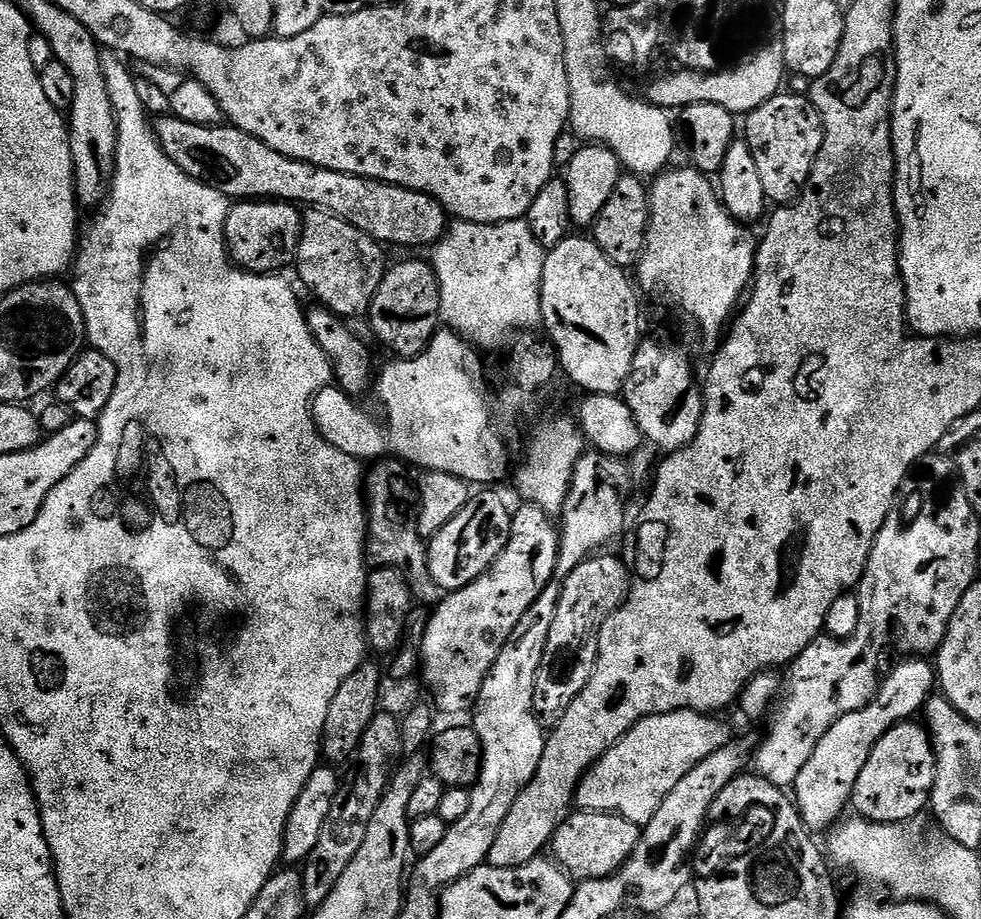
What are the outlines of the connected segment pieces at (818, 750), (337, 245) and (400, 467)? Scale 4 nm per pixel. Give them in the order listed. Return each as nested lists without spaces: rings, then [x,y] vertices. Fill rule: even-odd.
[[[908,658],[889,674],[876,704],[865,703],[857,712],[847,712],[829,726],[826,734],[807,753],[808,761],[799,765],[800,773],[796,776],[794,803],[809,832],[819,834],[837,823],[835,820],[843,814],[844,807],[849,807],[858,774],[862,774],[862,766],[866,766],[874,746],[894,725],[911,721],[915,717],[912,715],[923,709],[933,695],[937,680],[938,673],[927,659]]]
[[[308,208],[302,216],[300,229],[300,245],[296,251],[294,269],[300,275],[300,280],[317,296],[319,303],[336,313],[338,316],[353,318],[363,317],[368,307],[372,305],[372,299],[376,297],[376,291],[386,271],[384,264],[385,245],[375,240],[370,234],[358,230],[348,220],[343,220],[338,214],[334,214],[329,208]]]
[[[380,458],[366,472],[366,515],[368,535],[366,552],[376,566],[399,568],[414,585],[414,592],[429,606],[441,599],[442,589],[432,580],[428,569],[428,553],[425,541],[416,530],[418,492],[407,480],[409,465],[395,458]],[[372,468],[372,469],[371,469]],[[373,560],[373,561],[372,561]]]

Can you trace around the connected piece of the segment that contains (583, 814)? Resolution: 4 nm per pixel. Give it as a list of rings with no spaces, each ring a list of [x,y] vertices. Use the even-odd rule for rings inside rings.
[[[576,810],[552,835],[550,852],[556,863],[572,877],[573,881],[601,880],[624,867],[640,842],[641,831],[641,825],[615,816],[613,812]]]

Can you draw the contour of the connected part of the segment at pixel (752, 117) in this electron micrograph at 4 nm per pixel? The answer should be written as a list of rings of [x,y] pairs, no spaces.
[[[783,92],[757,103],[742,120],[742,132],[754,154],[754,162],[758,162],[762,186],[776,206],[788,206],[799,200],[824,145],[824,119],[816,105],[807,95]]]

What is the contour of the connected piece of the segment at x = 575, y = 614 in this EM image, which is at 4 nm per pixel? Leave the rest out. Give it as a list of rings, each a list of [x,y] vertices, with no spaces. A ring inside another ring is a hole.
[[[596,554],[584,560],[571,575],[563,579],[560,588],[560,601],[550,626],[546,654],[542,654],[534,694],[536,715],[548,730],[555,729],[562,722],[566,710],[570,710],[570,702],[574,702],[574,698],[586,690],[596,672],[600,632],[630,591],[629,565],[627,568],[618,557],[604,555],[608,554]]]

